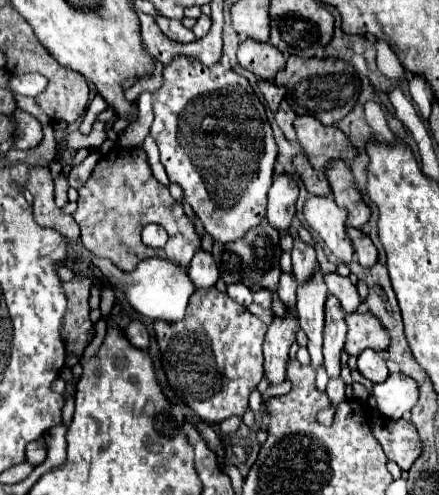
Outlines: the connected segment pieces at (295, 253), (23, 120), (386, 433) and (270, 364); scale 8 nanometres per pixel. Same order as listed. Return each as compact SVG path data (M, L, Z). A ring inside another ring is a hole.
M294 235L294 247L292 247L292 269L298 279L298 283L308 281L312 277L316 267L316 253L314 247L304 243L298 235Z
M20 111L16 115L16 121L18 121L18 127L24 131L24 137L16 141L16 149L32 149L32 147L36 147L42 141L40 123L34 117L26 115L24 111Z
M378 417L372 421L370 429L380 441L386 457L396 461L402 471L408 471L422 451L416 427L406 419L394 421L388 417Z
M290 309L284 317L274 317L268 325L264 341L264 373L268 375L270 385L284 381L288 351L290 345L296 341L298 331L298 317Z

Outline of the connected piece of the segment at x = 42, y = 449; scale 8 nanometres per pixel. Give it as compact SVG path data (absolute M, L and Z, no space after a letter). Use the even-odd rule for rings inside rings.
M40 437L40 439L32 441L30 445L26 445L26 461L30 465L36 467L36 465L44 463L44 459L46 459L46 441L44 441L44 437Z

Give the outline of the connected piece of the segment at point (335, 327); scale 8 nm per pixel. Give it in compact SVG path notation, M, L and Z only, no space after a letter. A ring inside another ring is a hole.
M334 295L326 301L326 325L324 325L324 367L330 377L340 375L340 353L344 349L346 337L346 313L340 309L340 301Z

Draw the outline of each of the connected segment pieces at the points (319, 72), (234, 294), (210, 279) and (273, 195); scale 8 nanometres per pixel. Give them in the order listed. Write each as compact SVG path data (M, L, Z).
M288 57L286 67L276 75L274 83L260 79L258 85L272 111L278 111L278 105L286 95L286 101L288 101L288 105L292 105L296 115L312 115L318 121L322 121L324 125L336 125L342 117L346 117L352 111L352 107L356 105L360 89L362 89L360 77L354 71L354 67L350 63L334 59L334 57L324 57L324 59Z
M236 283L236 285L228 285L228 291L226 291L236 303L240 303L240 305L244 305L244 307L248 307L248 305L252 305L252 291L246 287L246 285L240 285L240 283Z
M198 249L190 261L190 277L196 287L214 287L218 281L218 267L210 253Z
M280 173L274 177L274 183L268 191L268 213L266 219L276 225L278 231L290 227L296 213L298 199L298 183L292 175Z

